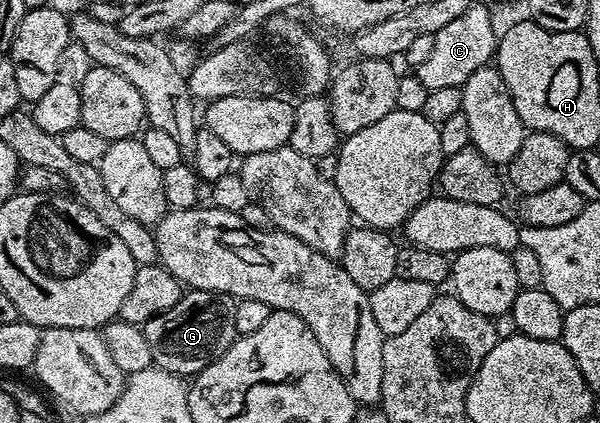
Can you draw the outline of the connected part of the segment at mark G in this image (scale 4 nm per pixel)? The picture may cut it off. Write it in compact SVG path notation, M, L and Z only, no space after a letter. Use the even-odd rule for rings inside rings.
M190 289L183 292L176 307L148 319L141 331L146 336L150 360L157 368L179 375L193 375L224 355L239 336L236 331L236 301L226 293Z

